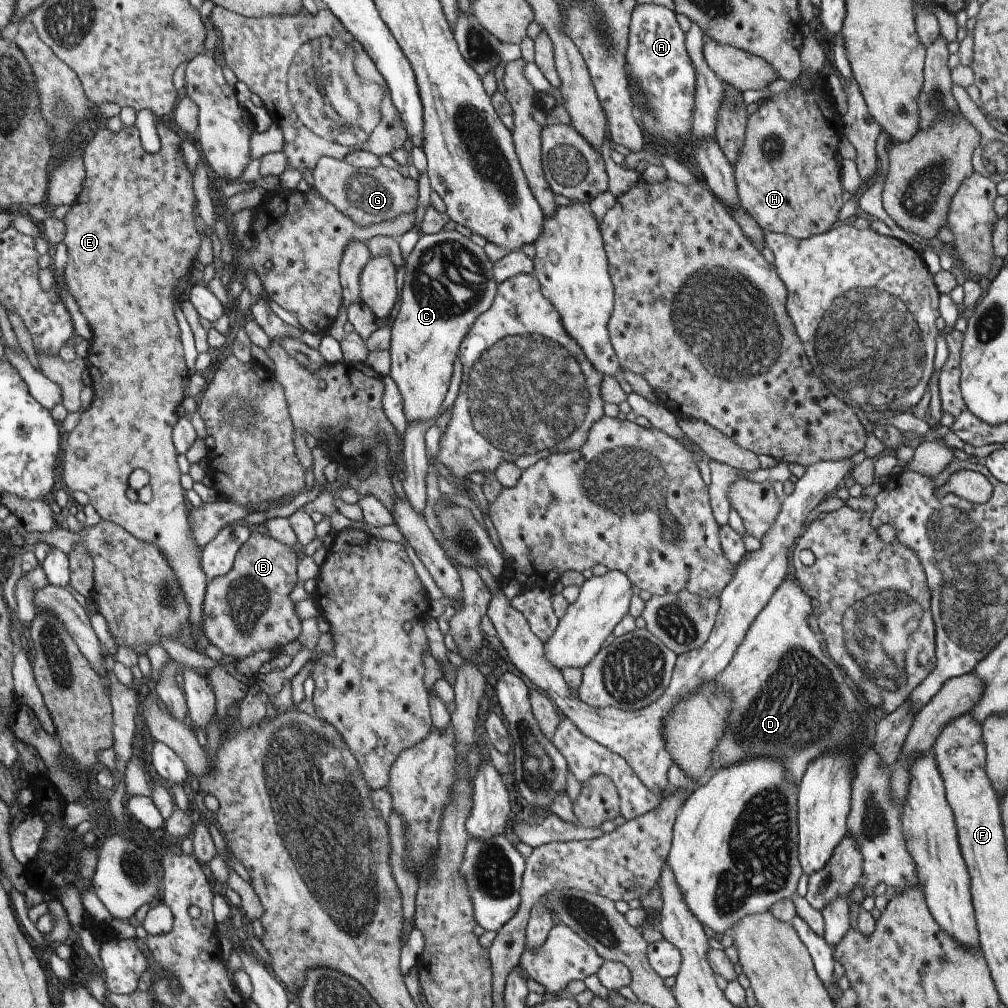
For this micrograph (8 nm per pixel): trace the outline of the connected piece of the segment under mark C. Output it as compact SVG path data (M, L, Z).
M455 230L422 236L406 258L404 285L400 310L391 328L391 368L389 375L402 395L407 422L430 422L438 416L446 398L452 368L458 357L462 340L469 333L476 318L494 302L498 282L494 276L494 262L486 256L484 247Z

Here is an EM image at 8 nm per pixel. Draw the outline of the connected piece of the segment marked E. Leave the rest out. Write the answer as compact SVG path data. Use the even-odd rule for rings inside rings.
M157 124L157 134L160 138L161 148L159 152L148 153L140 143L140 133L135 125L122 128L118 133L110 130L91 131L88 141L85 143L82 151L83 165L86 176L82 183L82 190L78 194L77 199L73 202L72 208L66 216L64 216L64 224L66 224L66 235L64 236L64 244L68 248L68 261L65 267L65 283L68 286L68 292L74 296L80 312L90 325L92 338L90 339L90 349L87 356L87 368L90 371L92 381L91 388L94 389L94 400L90 404L90 408L82 414L78 426L65 433L63 437L62 453L64 461L62 462L62 478L66 488L72 491L81 490L88 496L89 503L96 509L101 516L101 520L114 522L124 530L127 530L132 536L142 540L142 542L150 542L156 544L158 550L162 552L162 556L166 558L168 566L172 568L172 572L178 578L178 584L184 592L184 598L190 606L190 627L189 635L201 624L203 614L203 600L206 592L206 575L200 568L200 552L198 550L198 542L192 534L192 526L188 522L188 511L186 511L186 494L180 485L180 469L176 460L177 450L173 443L173 430L178 422L178 406L184 398L184 382L190 377L188 374L188 366L184 360L183 344L181 341L181 330L174 314L174 304L178 299L176 295L176 280L182 280L186 274L192 272L194 261L197 259L198 250L200 250L200 242L202 242L196 222L194 222L194 208L196 208L196 197L194 196L194 180L193 174L186 168L184 158L182 158L182 149L180 136L170 130L166 124ZM142 468L150 474L150 486L152 486L152 500L148 503L132 502L126 496L128 489L128 478L130 474Z

